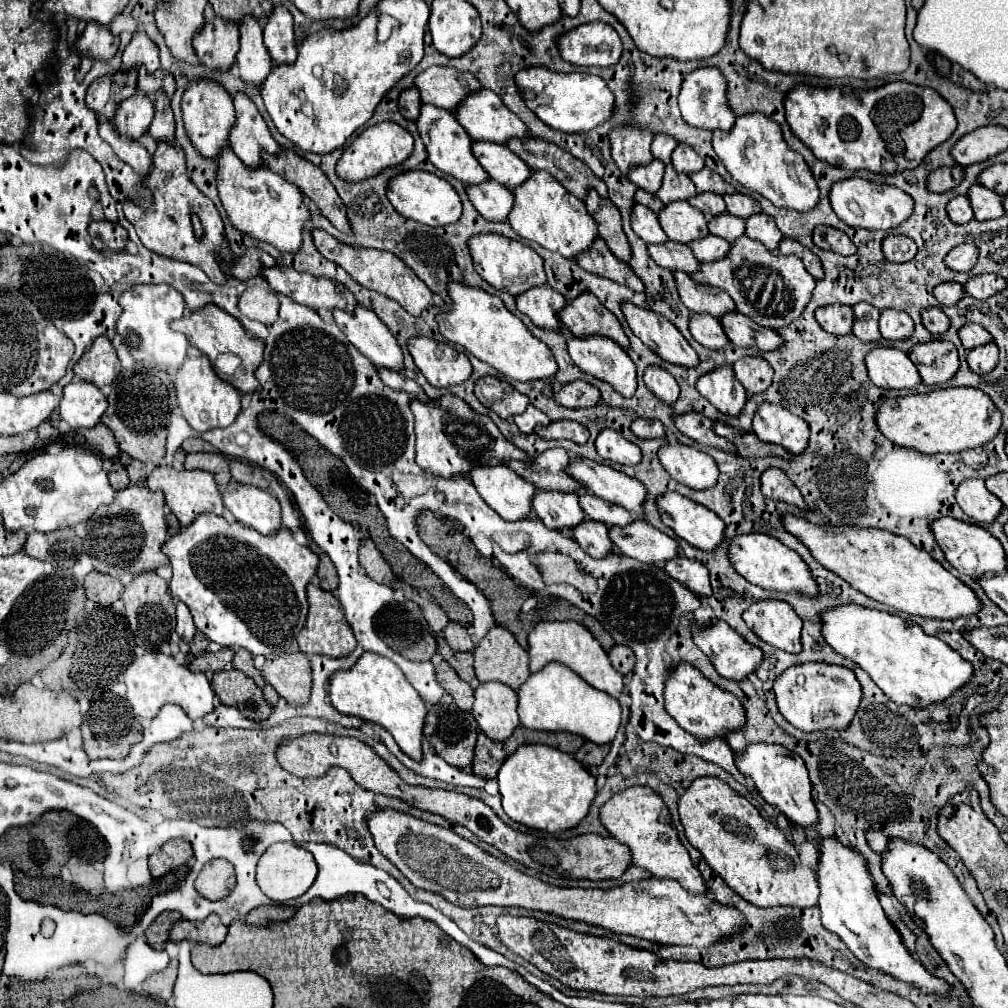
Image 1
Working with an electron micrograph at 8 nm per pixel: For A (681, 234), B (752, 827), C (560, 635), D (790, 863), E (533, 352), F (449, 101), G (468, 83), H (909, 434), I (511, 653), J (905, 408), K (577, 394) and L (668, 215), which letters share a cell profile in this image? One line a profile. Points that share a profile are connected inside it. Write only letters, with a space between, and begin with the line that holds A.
A L
B D
C
E
F G
H J
I
K

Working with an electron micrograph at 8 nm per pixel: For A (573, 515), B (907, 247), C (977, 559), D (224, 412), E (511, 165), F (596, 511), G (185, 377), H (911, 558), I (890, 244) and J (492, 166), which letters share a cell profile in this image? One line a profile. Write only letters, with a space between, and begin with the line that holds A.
A
B I
C
D G
E J
F
H

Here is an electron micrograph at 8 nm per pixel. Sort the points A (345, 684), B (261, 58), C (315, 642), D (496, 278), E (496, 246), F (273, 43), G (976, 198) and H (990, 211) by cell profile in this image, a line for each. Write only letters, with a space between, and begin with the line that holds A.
A
B
C
D E
F
G H

